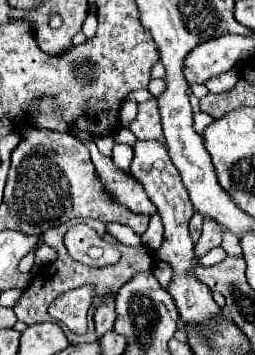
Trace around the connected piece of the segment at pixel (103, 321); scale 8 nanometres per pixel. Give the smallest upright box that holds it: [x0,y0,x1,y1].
[95,294,115,336]

